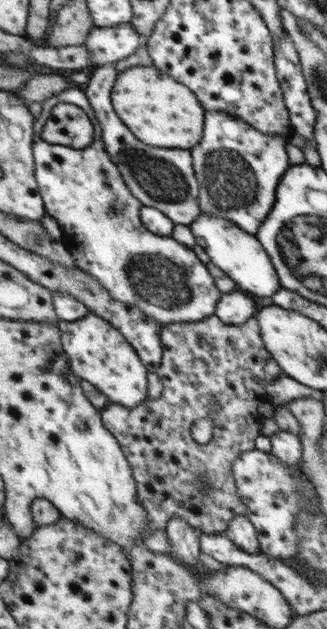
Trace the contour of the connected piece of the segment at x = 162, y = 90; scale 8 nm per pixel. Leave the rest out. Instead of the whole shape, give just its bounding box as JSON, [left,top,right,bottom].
[111,65,204,149]

